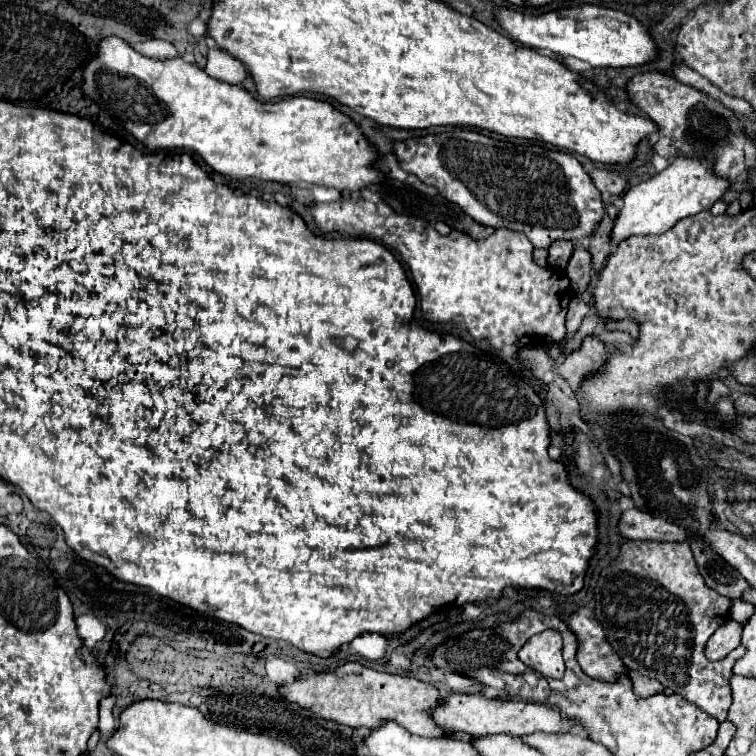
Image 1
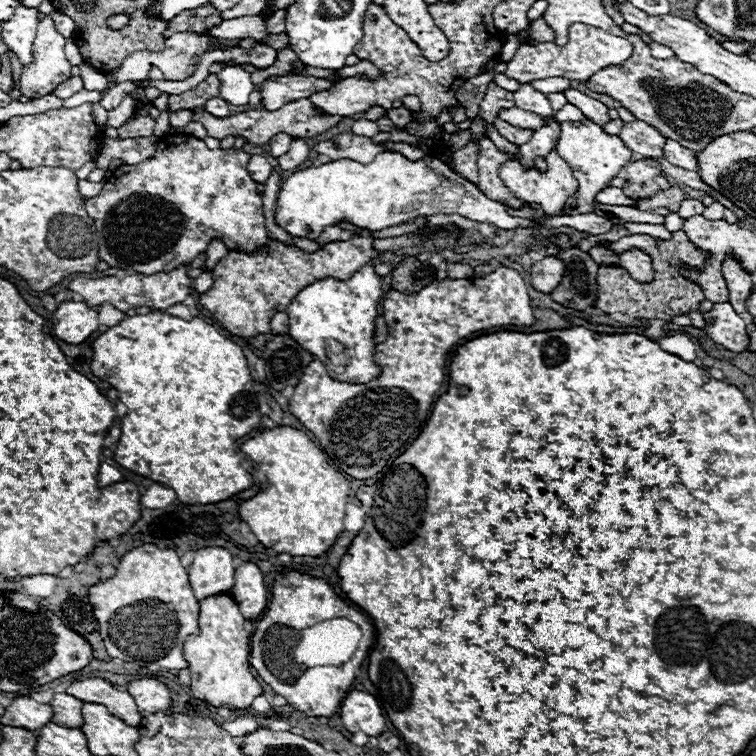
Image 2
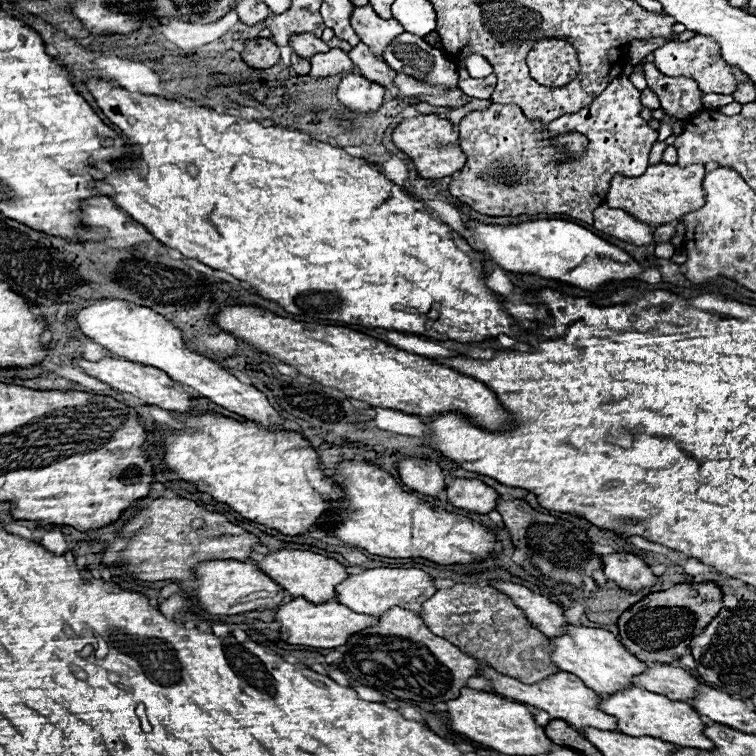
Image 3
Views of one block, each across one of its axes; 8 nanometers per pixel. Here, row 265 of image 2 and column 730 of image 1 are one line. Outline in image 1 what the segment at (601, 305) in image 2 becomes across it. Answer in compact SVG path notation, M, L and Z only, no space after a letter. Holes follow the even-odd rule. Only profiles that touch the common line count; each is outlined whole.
M622 542L620 556L610 562L608 568L600 572L598 586L594 588L596 600L596 616L602 624L610 646L622 656L622 662L628 670L638 670L640 674L658 680L662 686L672 688L676 694L684 696L688 702L696 704L702 712L710 714L718 722L724 722L728 716L728 706L732 704L732 666L734 662L746 654L746 648L738 648L730 652L726 658L718 662L708 662L704 656L704 646L708 638L714 634L718 626L728 620L730 600L712 588L708 588L696 568L694 556L686 542Z

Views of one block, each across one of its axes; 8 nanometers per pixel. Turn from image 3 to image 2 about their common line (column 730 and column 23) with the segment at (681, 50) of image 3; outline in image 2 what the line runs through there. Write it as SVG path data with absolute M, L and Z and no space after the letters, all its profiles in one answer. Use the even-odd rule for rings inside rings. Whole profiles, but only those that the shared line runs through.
M46 16L38 24L38 34L34 40L36 62L24 66L20 78L20 92L28 98L40 98L50 94L58 84L70 78L72 64L64 54L66 38L56 30L56 24Z

